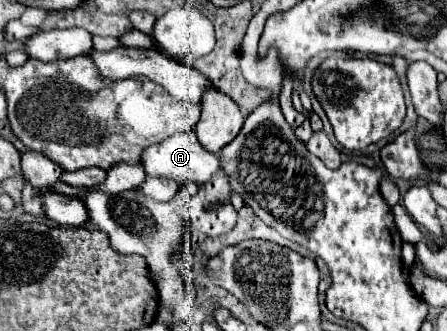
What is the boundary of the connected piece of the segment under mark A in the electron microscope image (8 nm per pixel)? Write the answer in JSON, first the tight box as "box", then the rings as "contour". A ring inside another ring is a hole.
{"box":[142,132,220,186],"contour":[[[184,132],[184,134],[174,134],[168,140],[152,144],[148,150],[144,150],[142,168],[146,170],[148,176],[164,176],[164,178],[172,178],[182,184],[192,182],[200,186],[208,182],[210,176],[220,170],[220,156],[204,150],[196,138],[196,132]]]}

